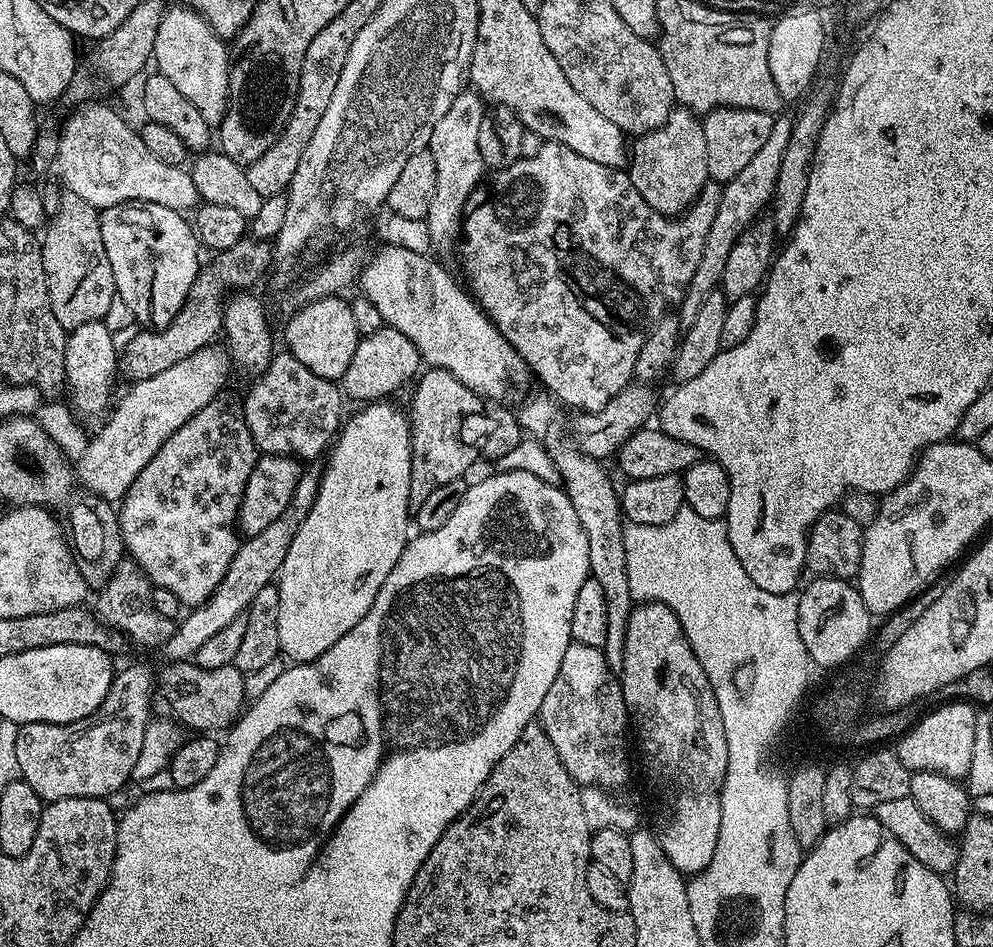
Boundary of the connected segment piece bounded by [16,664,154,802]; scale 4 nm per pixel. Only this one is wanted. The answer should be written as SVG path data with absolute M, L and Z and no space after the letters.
M132 664L129 668L124 668L115 673L112 678L112 685L98 710L81 720L75 720L69 724L22 724L16 728L16 757L18 758L18 770L20 771L19 779L24 780L36 791L41 800L51 802L61 800L62 798L106 798L111 792L121 791L125 787L124 783L132 780L132 771L134 762L138 762L138 753L142 750L142 734L146 734L148 721L153 719L152 712L152 688L154 692L154 672L144 664Z

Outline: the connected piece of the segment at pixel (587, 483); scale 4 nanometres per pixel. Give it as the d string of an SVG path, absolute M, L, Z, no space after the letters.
M543 395L530 397L521 408L518 408L518 419L521 429L529 437L539 440L549 459L554 462L560 475L559 483L570 498L574 514L578 514L578 522L582 522L590 554L588 570L591 579L602 585L606 598L606 642L603 654L608 659L608 665L613 670L619 670L626 642L626 626L634 601L630 594L630 578L626 578L626 548L618 488L612 485L607 470L600 465L603 463L595 456L587 456L579 443L573 439L570 424L564 421L564 410L561 405L551 395Z

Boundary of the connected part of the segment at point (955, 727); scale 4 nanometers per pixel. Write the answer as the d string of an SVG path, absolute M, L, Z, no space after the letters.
M953 702L933 707L933 712L921 715L920 721L905 736L895 741L894 751L902 766L913 772L937 772L952 780L963 781L970 770L970 758L974 754L974 734L976 733L977 709L967 702Z

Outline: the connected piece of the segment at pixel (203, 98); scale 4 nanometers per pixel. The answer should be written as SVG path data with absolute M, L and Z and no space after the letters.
M169 7L158 26L158 38L154 38L152 60L155 71L170 78L174 86L194 107L210 126L219 126L228 109L228 74L230 56L225 41L204 20L203 15L192 8Z

